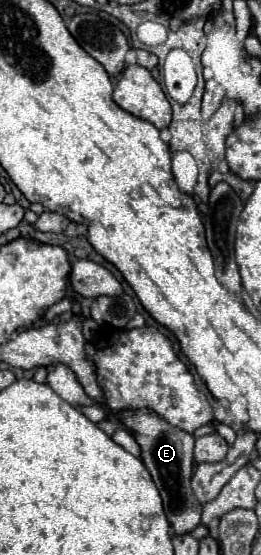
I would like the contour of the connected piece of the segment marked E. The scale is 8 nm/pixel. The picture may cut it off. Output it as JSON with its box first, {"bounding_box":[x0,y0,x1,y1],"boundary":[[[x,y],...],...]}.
{"bounding_box":[118,411,202,535],"boundary":[[[122,411],[122,413],[118,413],[118,419],[122,419],[122,423],[134,431],[136,441],[142,447],[142,461],[148,467],[148,471],[162,495],[164,511],[166,511],[166,517],[168,517],[170,525],[174,527],[174,531],[178,535],[182,535],[182,533],[188,533],[194,527],[198,527],[200,517],[202,517],[202,505],[198,505],[198,501],[194,499],[192,489],[190,489],[194,437],[188,435],[186,431],[176,431],[176,427],[168,427],[168,423],[164,423],[164,419],[156,419],[156,415],[148,415],[148,411],[144,411],[144,415],[136,415],[136,419],[132,419],[132,415],[124,415],[124,411]]]}

